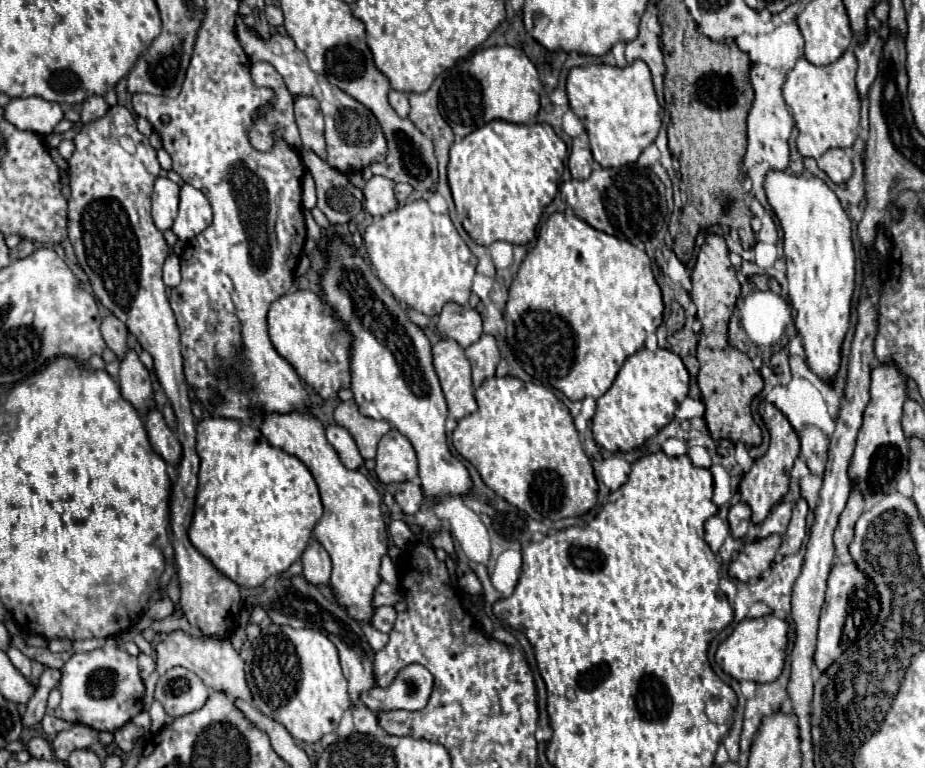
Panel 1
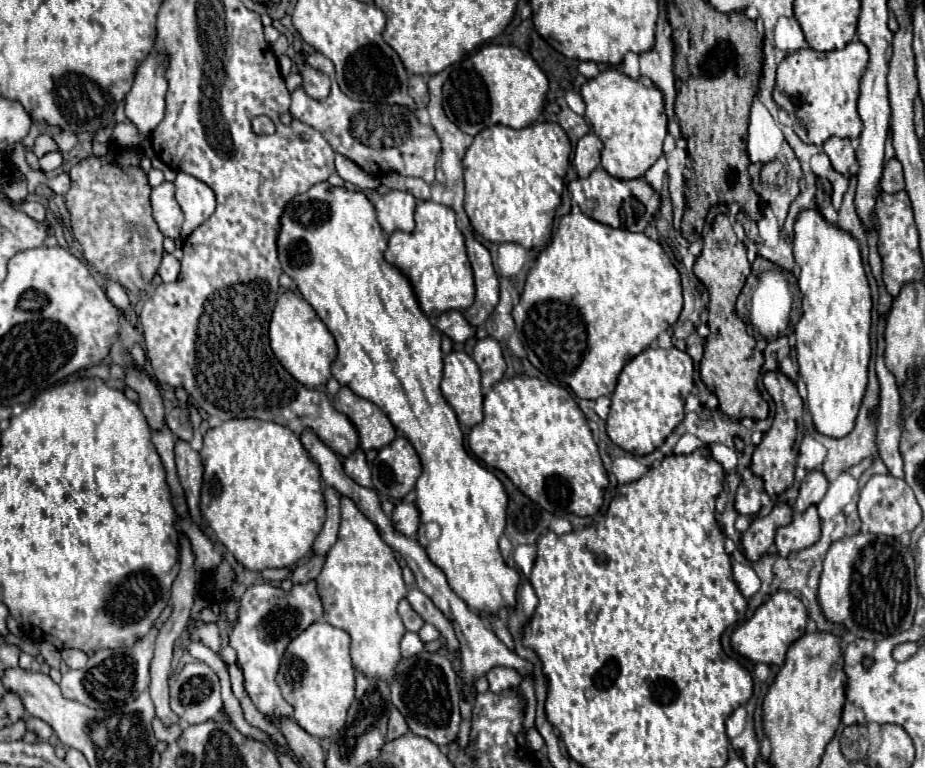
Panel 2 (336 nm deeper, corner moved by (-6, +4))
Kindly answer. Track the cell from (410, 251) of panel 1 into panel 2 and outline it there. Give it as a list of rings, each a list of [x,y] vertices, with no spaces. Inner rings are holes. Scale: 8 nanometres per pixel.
[[[421,200],[415,208],[415,230],[395,230],[389,236],[385,260],[395,264],[413,284],[421,310],[435,324],[447,310],[465,310],[475,300],[471,264],[465,252],[465,238],[455,224],[455,212],[433,200]]]

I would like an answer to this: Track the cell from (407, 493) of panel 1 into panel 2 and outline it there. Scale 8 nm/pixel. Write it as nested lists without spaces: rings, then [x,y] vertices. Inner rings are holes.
[[[399,502],[391,514],[395,528],[405,536],[415,536],[419,530],[419,510],[413,502]]]

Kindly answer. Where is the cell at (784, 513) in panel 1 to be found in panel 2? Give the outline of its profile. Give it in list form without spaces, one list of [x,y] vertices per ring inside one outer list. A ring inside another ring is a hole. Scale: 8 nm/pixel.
[[[809,472],[805,476],[805,480],[801,482],[799,488],[799,496],[793,504],[795,512],[805,512],[805,508],[809,508],[811,504],[819,504],[821,498],[827,492],[827,480],[823,472]]]

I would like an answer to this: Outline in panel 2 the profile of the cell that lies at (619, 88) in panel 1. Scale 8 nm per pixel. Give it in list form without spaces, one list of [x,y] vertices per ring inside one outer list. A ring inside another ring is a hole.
[[[607,68],[581,86],[581,96],[587,106],[585,118],[603,142],[601,166],[615,178],[641,178],[663,154],[663,140],[667,136],[663,92],[657,86],[645,86],[641,80],[633,80],[615,68]]]

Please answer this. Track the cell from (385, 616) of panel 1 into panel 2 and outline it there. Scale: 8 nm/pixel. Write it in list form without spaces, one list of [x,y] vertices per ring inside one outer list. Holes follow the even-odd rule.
[[[401,600],[401,602],[399,602],[399,616],[401,616],[405,628],[411,630],[411,632],[419,632],[419,628],[425,624],[425,622],[421,620],[421,616],[409,606],[407,600]]]

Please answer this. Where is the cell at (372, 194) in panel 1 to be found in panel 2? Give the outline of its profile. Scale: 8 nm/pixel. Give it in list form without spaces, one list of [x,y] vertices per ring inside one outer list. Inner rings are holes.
[[[389,190],[387,194],[375,200],[377,222],[381,228],[391,234],[393,230],[411,232],[415,228],[413,212],[415,212],[415,196],[403,190]]]

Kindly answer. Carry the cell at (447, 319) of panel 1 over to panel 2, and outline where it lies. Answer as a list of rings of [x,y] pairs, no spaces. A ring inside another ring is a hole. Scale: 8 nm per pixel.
[[[449,310],[441,314],[437,320],[437,328],[453,342],[465,342],[475,336],[475,326],[471,326],[459,310]]]

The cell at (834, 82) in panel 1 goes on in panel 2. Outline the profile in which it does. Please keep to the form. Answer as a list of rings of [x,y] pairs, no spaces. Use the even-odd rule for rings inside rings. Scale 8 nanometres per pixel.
[[[849,42],[843,50],[817,52],[813,48],[787,54],[777,68],[775,102],[785,108],[793,120],[793,130],[803,142],[821,146],[831,136],[859,138],[861,118],[857,114],[859,82],[865,74],[869,52],[861,42]]]

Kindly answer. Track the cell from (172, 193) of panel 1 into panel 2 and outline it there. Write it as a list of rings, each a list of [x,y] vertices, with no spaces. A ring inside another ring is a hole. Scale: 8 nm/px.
[[[163,182],[151,192],[151,208],[153,216],[159,224],[159,230],[169,238],[179,238],[179,230],[183,224],[183,212],[173,196],[173,182]]]

